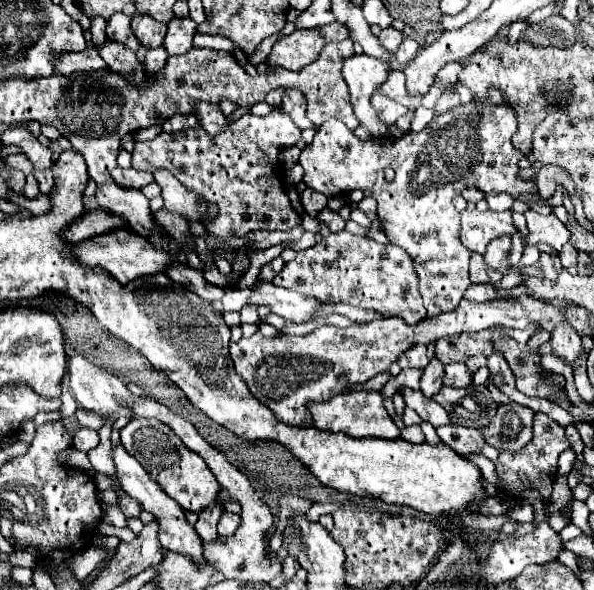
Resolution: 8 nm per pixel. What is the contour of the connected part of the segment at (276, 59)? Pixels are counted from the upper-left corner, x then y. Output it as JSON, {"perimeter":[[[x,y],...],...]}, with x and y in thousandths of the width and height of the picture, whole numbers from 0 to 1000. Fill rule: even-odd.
{"perimeter":[[[556,39],[529,49],[512,49],[512,53],[495,53],[485,63],[475,63],[461,80],[451,97],[451,110],[458,114],[478,114],[488,120],[505,120],[508,114],[522,110],[535,93],[539,83],[549,73],[559,69],[576,69],[586,66],[589,59],[582,56],[579,42]]]}

